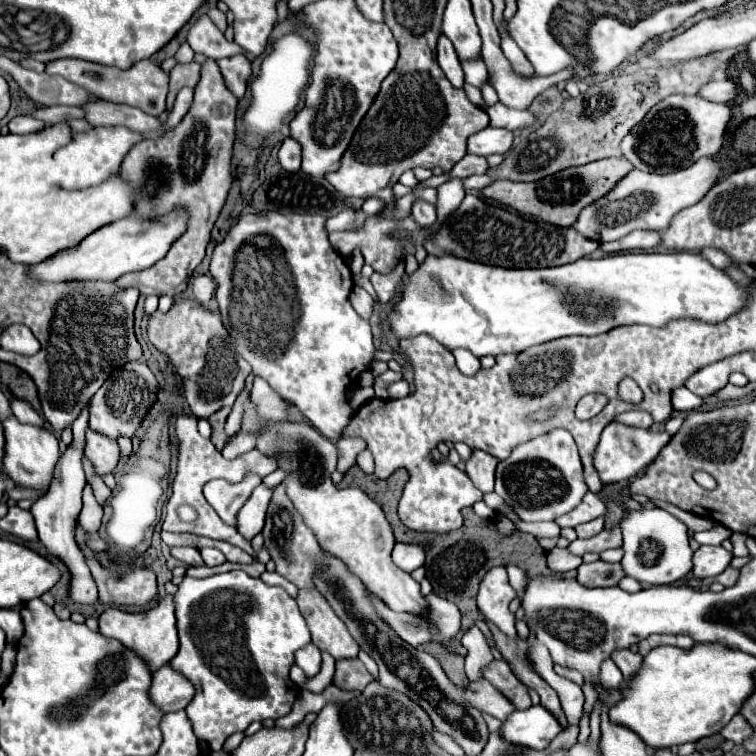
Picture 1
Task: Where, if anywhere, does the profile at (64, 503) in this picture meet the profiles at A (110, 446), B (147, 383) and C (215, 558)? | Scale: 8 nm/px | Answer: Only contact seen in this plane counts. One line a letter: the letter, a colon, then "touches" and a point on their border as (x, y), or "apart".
A: touches (85, 440)
B: touches (88, 416)
C: apart

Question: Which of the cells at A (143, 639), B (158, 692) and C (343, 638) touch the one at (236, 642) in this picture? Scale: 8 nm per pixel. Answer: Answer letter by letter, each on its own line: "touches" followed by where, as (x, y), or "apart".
A: touches (176, 629)
B: touches (184, 678)
C: touches (304, 619)

